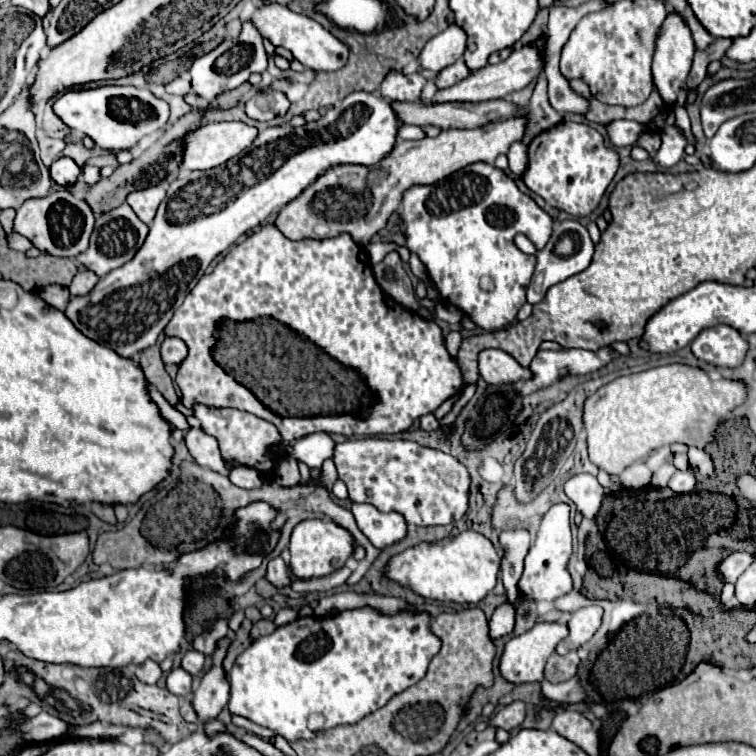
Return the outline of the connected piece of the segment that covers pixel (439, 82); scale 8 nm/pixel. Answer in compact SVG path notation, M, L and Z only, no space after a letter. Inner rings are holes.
M458 60L458 62L446 66L444 70L440 70L438 76L436 76L436 80L434 80L434 84L436 84L438 90L444 90L444 88L450 88L450 86L458 84L458 82L464 80L468 74L470 74L470 70L466 72L464 60Z

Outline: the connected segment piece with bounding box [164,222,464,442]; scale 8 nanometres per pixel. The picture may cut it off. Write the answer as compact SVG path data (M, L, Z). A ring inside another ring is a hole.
M272 222L262 226L258 232L248 236L244 242L236 244L218 266L202 276L196 288L186 296L184 304L174 312L174 318L166 326L166 336L178 336L188 346L188 356L182 360L176 376L176 384L182 390L182 404L192 408L196 404L214 406L214 408L236 408L250 412L262 420L272 422L286 442L308 436L312 432L326 434L342 434L342 436L376 436L398 434L404 432L414 420L434 412L442 402L460 394L464 390L464 376L456 362L446 350L446 342L440 326L434 320L424 320L416 312L398 306L390 296L386 296L372 274L372 266L366 254L364 264L364 248L356 244L348 234L340 234L336 238L326 240L290 240L286 238ZM260 316L272 316L282 324L290 326L298 334L306 336L320 348L324 348L332 358L342 362L344 366L356 368L372 390L378 392L378 402L372 406L370 414L360 420L352 416L314 416L314 418L282 418L268 408L264 408L254 394L238 384L232 376L228 376L210 356L214 346L214 330L220 320L252 320Z

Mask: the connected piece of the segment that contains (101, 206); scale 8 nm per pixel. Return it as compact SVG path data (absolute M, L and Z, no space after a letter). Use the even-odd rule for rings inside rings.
M192 110L192 112L188 112L172 128L168 128L146 152L142 152L140 156L136 156L130 164L118 166L110 178L104 178L98 184L94 184L88 190L88 194L86 194L84 200L90 204L90 208L94 212L108 212L108 210L114 210L120 204L124 204L124 200L126 200L126 196L130 192L156 186L156 184L160 184L164 180L168 180L168 182L176 180L178 170L180 170L180 164L182 164L182 156L184 156L184 142L182 142L182 138L188 132L200 128L202 124L204 124L204 110Z

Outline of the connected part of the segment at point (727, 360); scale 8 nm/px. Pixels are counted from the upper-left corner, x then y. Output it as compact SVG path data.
M718 324L702 330L692 342L692 354L708 364L716 366L740 366L748 352L748 342L738 330Z

